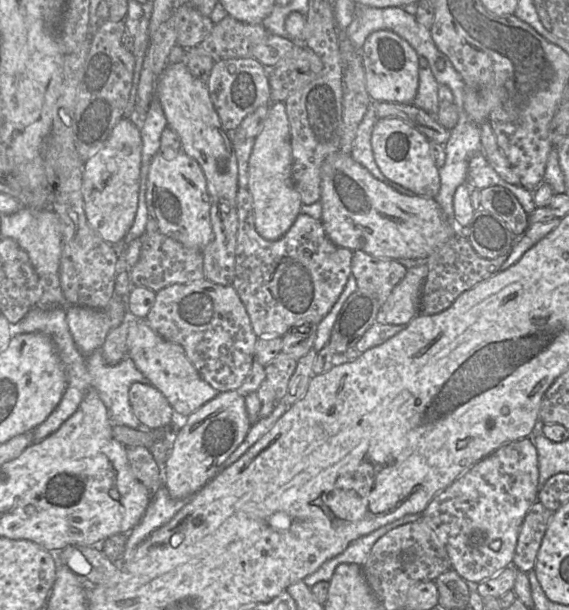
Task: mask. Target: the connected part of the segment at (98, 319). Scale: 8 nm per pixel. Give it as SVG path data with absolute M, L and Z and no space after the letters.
M69 305L66 319L74 343L85 358L102 347L111 330L111 321L105 309Z

